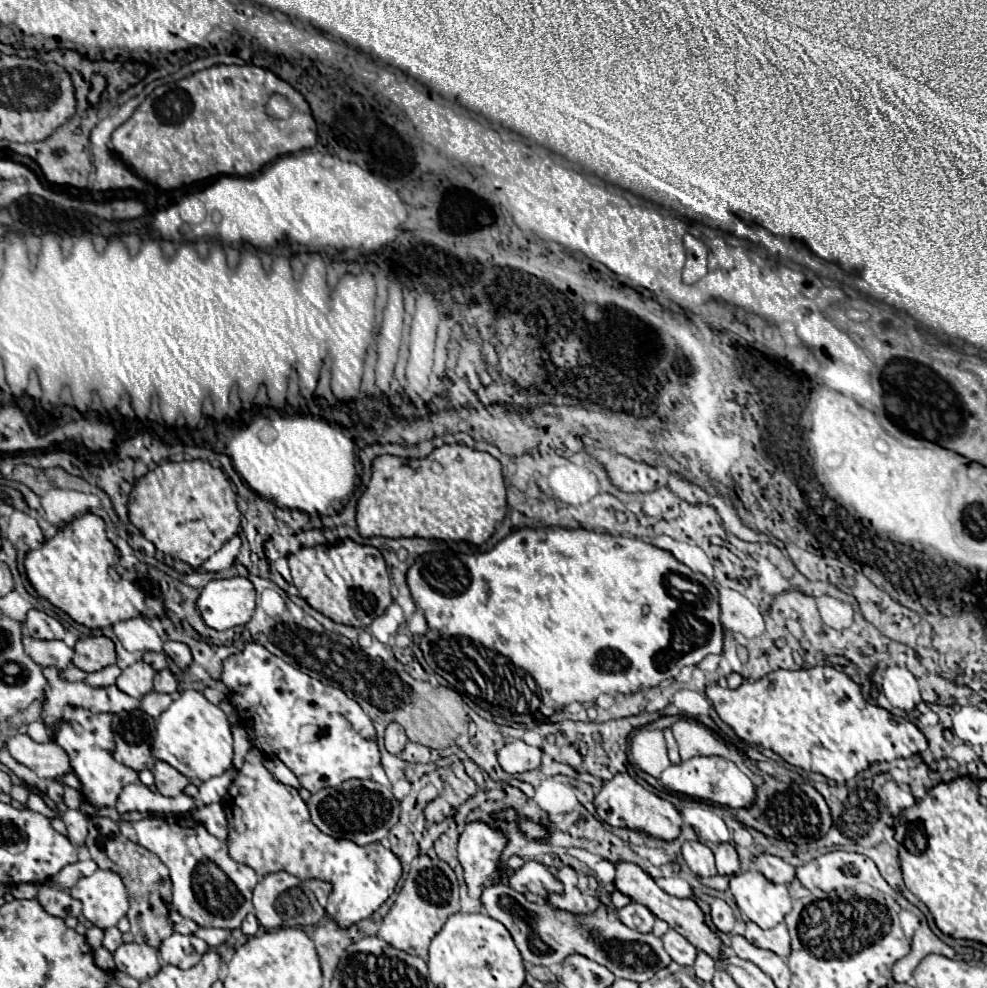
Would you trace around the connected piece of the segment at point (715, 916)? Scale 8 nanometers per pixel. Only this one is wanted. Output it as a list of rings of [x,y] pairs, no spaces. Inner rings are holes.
[[[713,900],[711,902],[711,920],[719,932],[729,934],[733,930],[735,916],[733,916],[733,910],[727,906],[725,900]]]

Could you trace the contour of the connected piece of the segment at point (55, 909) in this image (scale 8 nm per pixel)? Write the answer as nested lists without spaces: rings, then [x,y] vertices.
[[[41,886],[37,894],[37,902],[43,906],[43,910],[51,916],[57,918],[67,918],[67,916],[79,916],[81,914],[81,902],[71,898],[67,890],[61,888],[51,888],[51,886]]]

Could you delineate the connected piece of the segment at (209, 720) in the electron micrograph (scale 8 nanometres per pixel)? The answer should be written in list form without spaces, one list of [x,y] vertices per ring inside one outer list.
[[[185,690],[159,716],[155,726],[155,740],[151,744],[151,754],[157,760],[171,764],[189,780],[199,778],[205,782],[213,776],[221,776],[231,766],[233,760],[231,726],[219,706],[211,704],[197,690]]]

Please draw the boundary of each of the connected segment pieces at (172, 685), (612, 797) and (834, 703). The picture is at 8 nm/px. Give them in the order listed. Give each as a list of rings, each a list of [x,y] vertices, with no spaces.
[[[169,668],[159,670],[159,672],[155,674],[155,690],[157,690],[157,692],[167,692],[167,694],[177,692],[177,680],[175,680],[175,676],[171,674]]]
[[[627,772],[615,774],[615,778],[603,782],[603,788],[595,796],[595,810],[599,818],[611,826],[625,826],[631,830],[639,828],[661,840],[673,840],[679,836],[679,830],[681,830],[681,818],[677,808],[671,802],[661,800],[657,794],[645,790]]]
[[[831,666],[775,670],[761,680],[743,680],[737,690],[713,684],[707,686],[707,698],[741,740],[769,748],[785,762],[841,784],[871,764],[911,758],[929,748],[925,734],[913,722],[869,704],[859,684]]]

